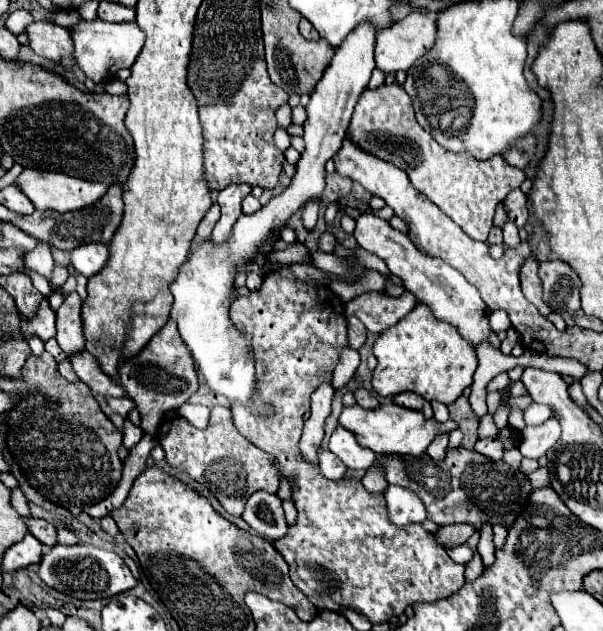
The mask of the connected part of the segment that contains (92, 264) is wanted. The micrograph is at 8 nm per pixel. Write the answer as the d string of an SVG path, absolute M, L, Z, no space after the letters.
M89 243L89 245L79 245L77 249L69 251L71 255L71 265L85 277L93 277L103 269L107 263L109 251L105 243Z

